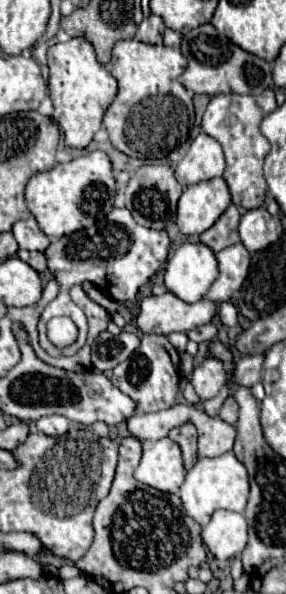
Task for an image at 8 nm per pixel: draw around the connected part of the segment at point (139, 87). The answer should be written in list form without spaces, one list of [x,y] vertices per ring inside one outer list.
[[[125,39],[115,43],[113,47],[113,57],[111,57],[111,75],[119,83],[119,93],[111,107],[107,109],[103,117],[103,125],[109,133],[109,139],[113,147],[123,151],[129,157],[145,159],[145,161],[159,161],[165,159],[179,143],[183,137],[183,131],[187,131],[185,123],[191,123],[191,113],[193,113],[193,95],[179,83],[179,75],[187,67],[187,59],[183,57],[181,51],[167,47],[167,45],[149,45],[137,39]]]

